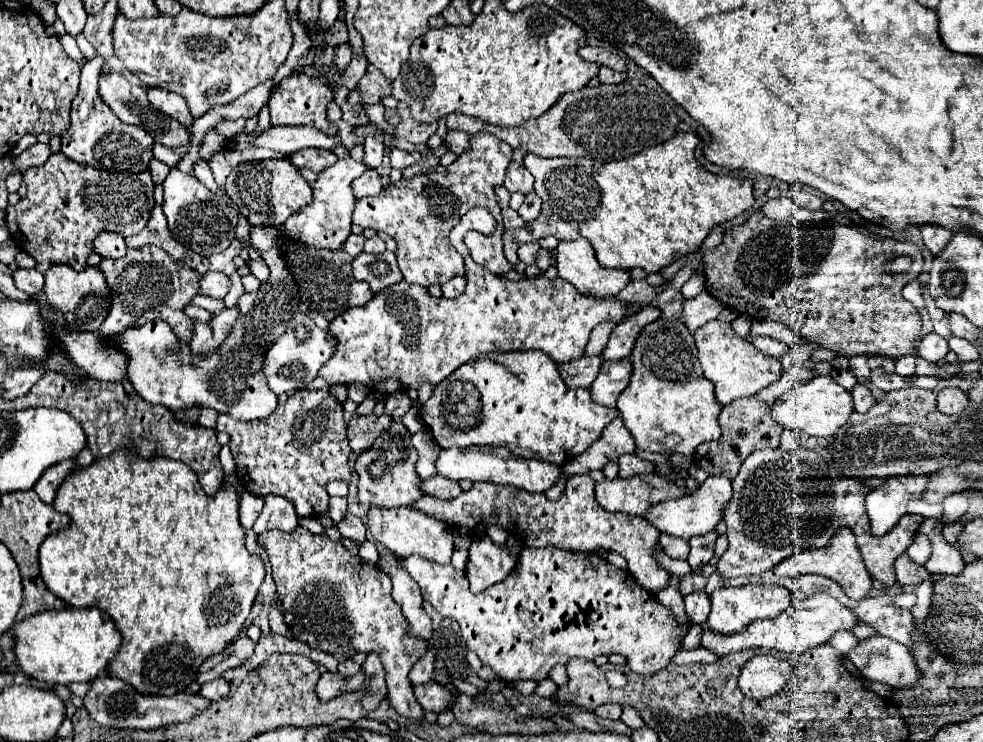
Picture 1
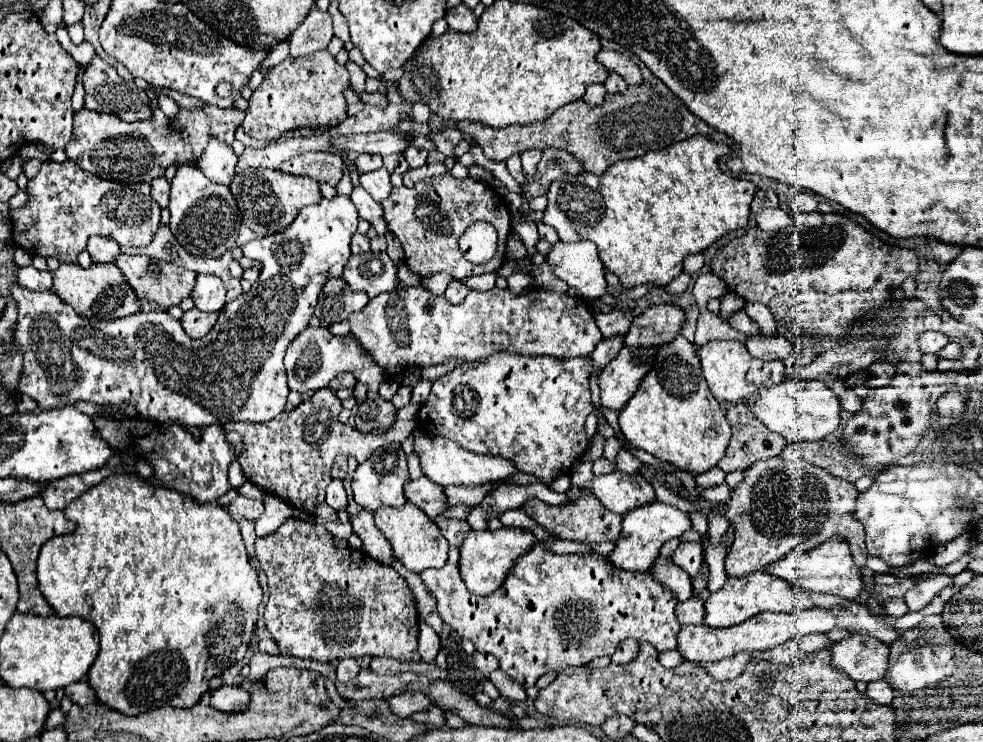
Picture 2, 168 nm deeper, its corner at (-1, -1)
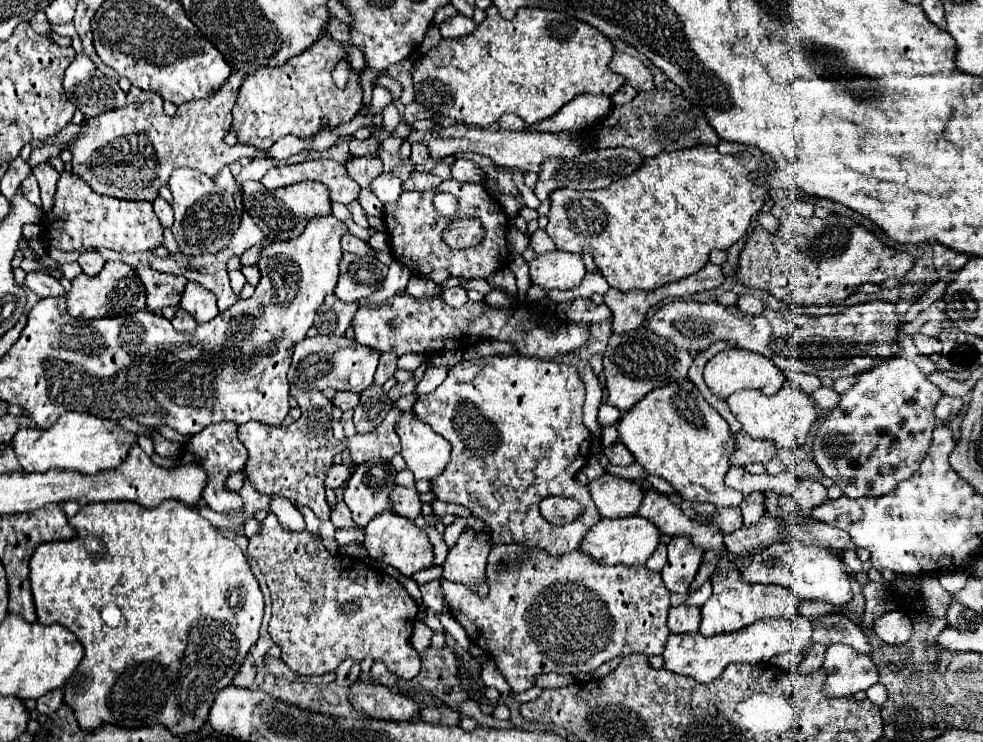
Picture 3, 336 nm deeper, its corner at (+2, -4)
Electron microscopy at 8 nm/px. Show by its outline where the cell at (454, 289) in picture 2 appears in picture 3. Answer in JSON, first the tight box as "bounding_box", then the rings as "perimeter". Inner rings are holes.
{"bounding_box":[443,288,467,308],"perimeter":[[[447,288],[443,290],[443,300],[453,306],[453,308],[459,308],[467,302],[467,292],[463,288]]]}

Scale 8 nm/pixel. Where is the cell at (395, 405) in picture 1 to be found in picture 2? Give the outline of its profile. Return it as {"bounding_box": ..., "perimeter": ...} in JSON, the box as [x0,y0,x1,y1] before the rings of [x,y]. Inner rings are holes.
{"bounding_box":[392,385,412,409],"perimeter":[[[402,385],[402,387],[398,389],[398,393],[392,397],[392,403],[394,403],[394,407],[396,407],[396,409],[402,409],[402,407],[406,407],[406,405],[410,403],[410,393],[412,393],[412,391],[410,391],[408,387],[404,387],[404,385]]]}

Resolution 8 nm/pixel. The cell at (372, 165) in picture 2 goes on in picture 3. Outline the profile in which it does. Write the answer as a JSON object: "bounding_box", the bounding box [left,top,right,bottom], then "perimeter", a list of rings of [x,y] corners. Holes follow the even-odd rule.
{"bounding_box":[347,156,383,188],"perimeter":[[[379,156],[353,158],[347,162],[347,172],[361,188],[369,188],[371,180],[383,172],[383,160]]]}

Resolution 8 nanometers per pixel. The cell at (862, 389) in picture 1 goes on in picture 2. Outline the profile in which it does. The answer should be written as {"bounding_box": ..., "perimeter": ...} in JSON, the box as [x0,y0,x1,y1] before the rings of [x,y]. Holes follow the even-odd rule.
{"bounding_box":[840,393,862,413],"perimeter":[[[852,393],[842,395],[842,397],[840,397],[840,403],[842,403],[842,409],[846,409],[846,411],[850,411],[850,413],[860,411],[860,407],[862,407],[862,399],[856,397],[856,395],[852,395]]]}

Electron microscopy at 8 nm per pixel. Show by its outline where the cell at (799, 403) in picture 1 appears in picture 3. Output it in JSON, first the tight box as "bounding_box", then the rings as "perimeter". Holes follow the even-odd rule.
{"bounding_box":[727,386,817,448],"perimeter":[[[785,386],[777,394],[767,396],[759,390],[739,390],[727,398],[731,414],[743,424],[743,432],[751,438],[771,440],[777,448],[795,448],[805,442],[811,426],[817,422],[817,408],[809,394],[801,388]]]}

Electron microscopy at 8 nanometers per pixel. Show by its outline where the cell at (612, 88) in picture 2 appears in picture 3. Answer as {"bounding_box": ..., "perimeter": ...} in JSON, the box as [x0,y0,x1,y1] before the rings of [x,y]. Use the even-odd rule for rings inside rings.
{"bounding_box":[611,84,637,106],"perimeter":[[[625,84],[617,94],[613,94],[613,96],[611,96],[611,100],[613,100],[613,104],[615,104],[615,106],[623,106],[623,104],[631,102],[635,96],[637,96],[637,90],[635,90],[633,86]]]}

